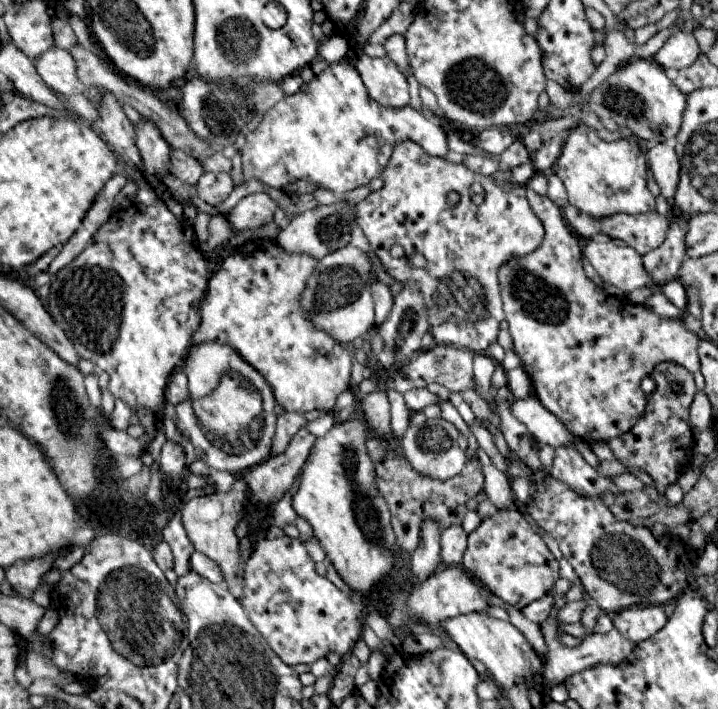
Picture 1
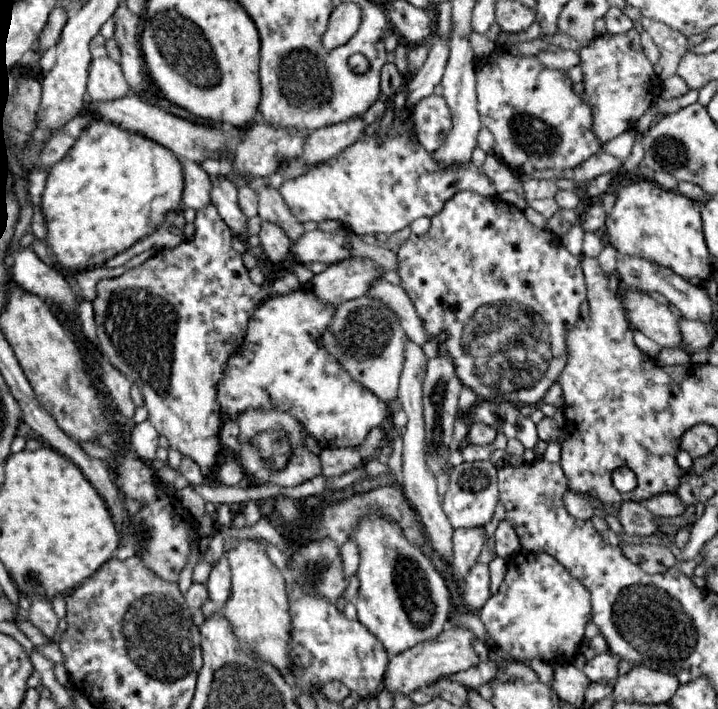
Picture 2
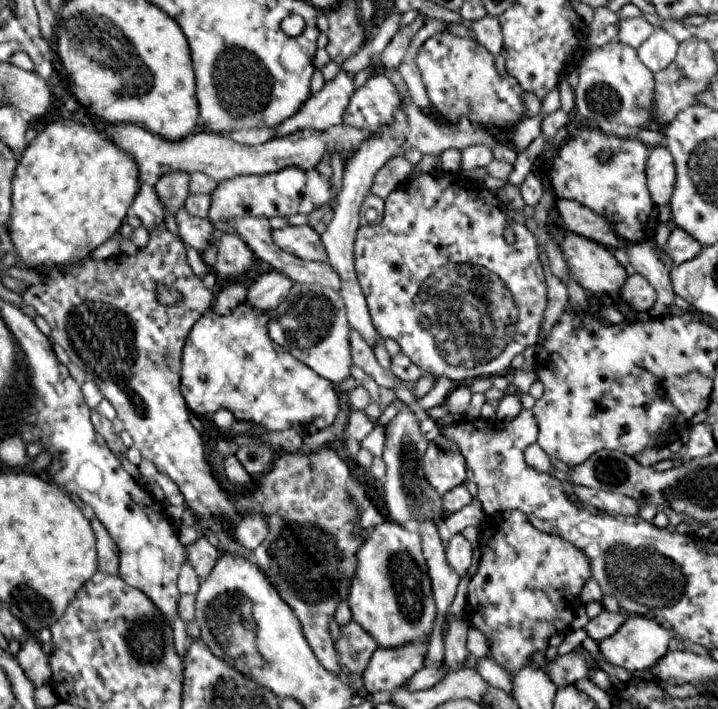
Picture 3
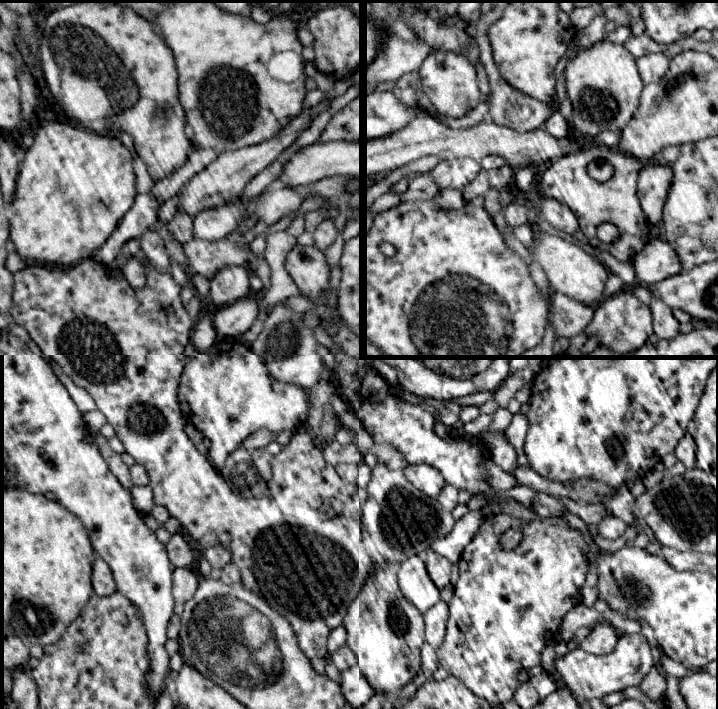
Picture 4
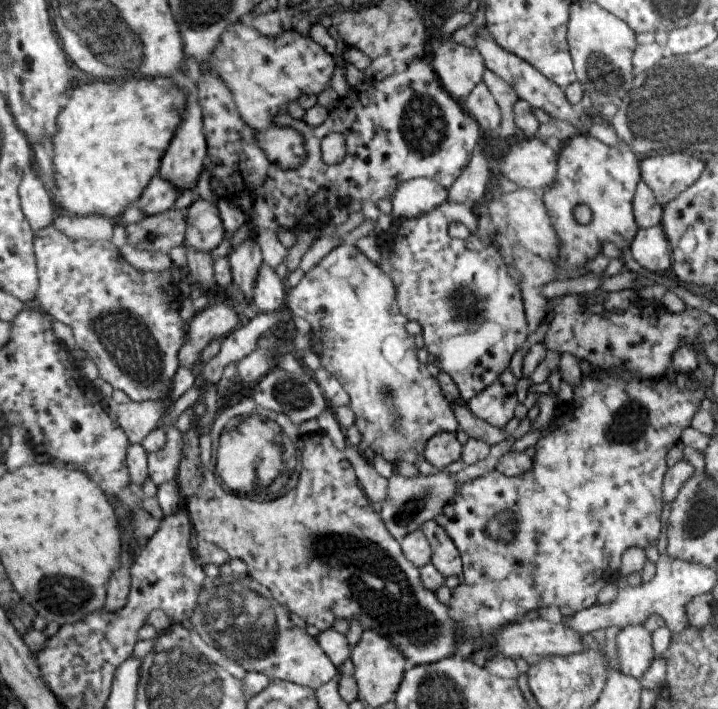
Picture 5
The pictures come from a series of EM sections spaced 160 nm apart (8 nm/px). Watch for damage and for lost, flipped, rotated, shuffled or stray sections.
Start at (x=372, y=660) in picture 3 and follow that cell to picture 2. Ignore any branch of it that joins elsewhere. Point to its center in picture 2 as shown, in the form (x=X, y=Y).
(x=456, y=650)

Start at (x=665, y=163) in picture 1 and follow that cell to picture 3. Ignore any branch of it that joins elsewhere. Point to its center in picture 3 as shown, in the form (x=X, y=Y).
(x=660, y=178)

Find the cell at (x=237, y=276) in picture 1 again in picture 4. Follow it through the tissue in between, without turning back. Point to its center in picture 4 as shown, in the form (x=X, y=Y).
(x=225, y=392)

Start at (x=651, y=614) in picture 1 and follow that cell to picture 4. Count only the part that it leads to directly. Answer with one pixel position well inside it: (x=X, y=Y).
(x=590, y=677)

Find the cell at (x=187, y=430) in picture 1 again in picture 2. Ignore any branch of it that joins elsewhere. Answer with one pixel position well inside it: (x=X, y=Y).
(x=272, y=451)

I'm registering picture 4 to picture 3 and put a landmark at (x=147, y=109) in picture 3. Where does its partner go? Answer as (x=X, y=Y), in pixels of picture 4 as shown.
(x=134, y=119)

